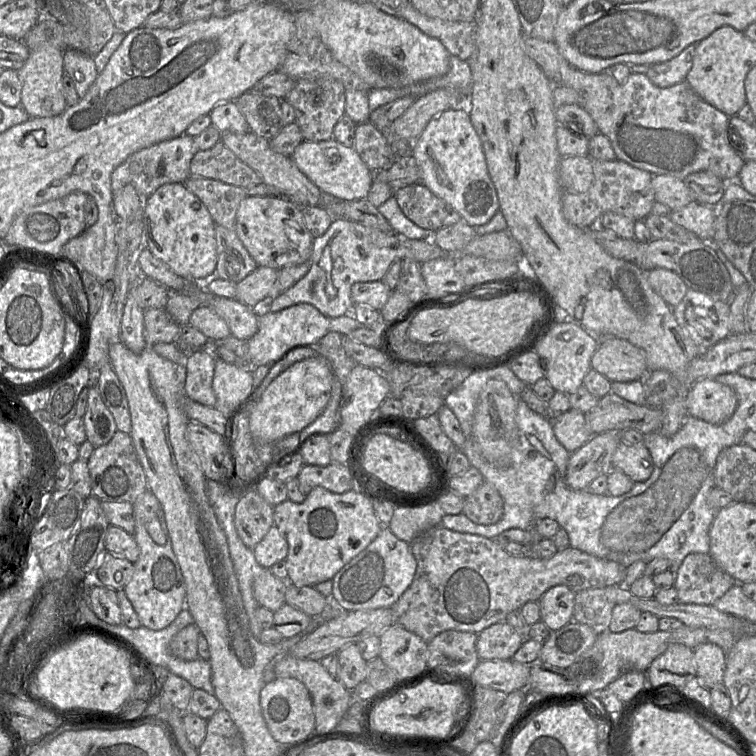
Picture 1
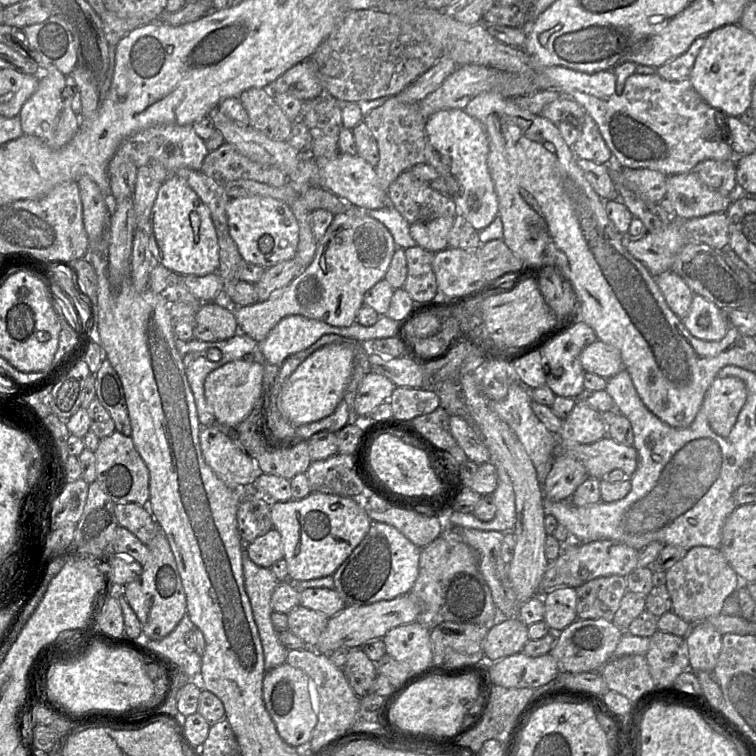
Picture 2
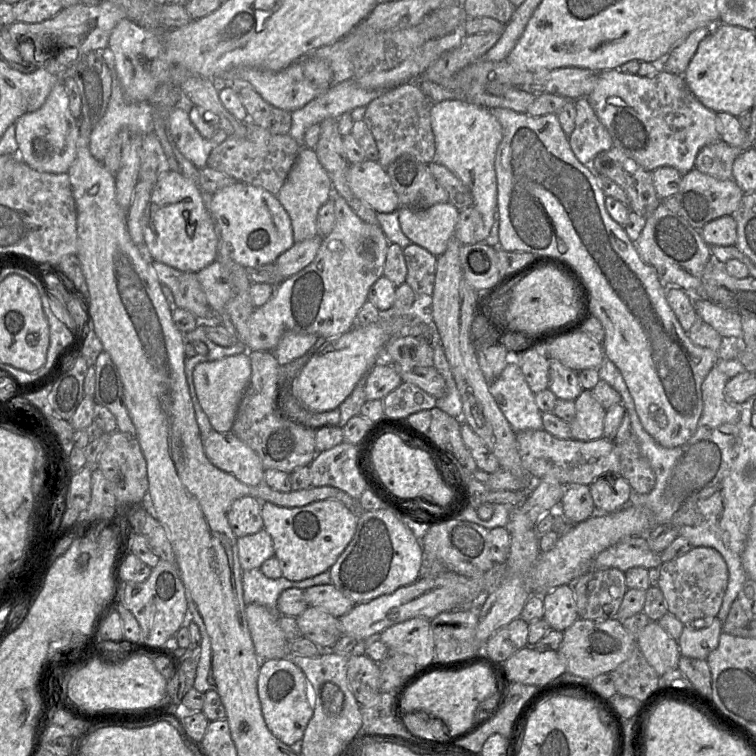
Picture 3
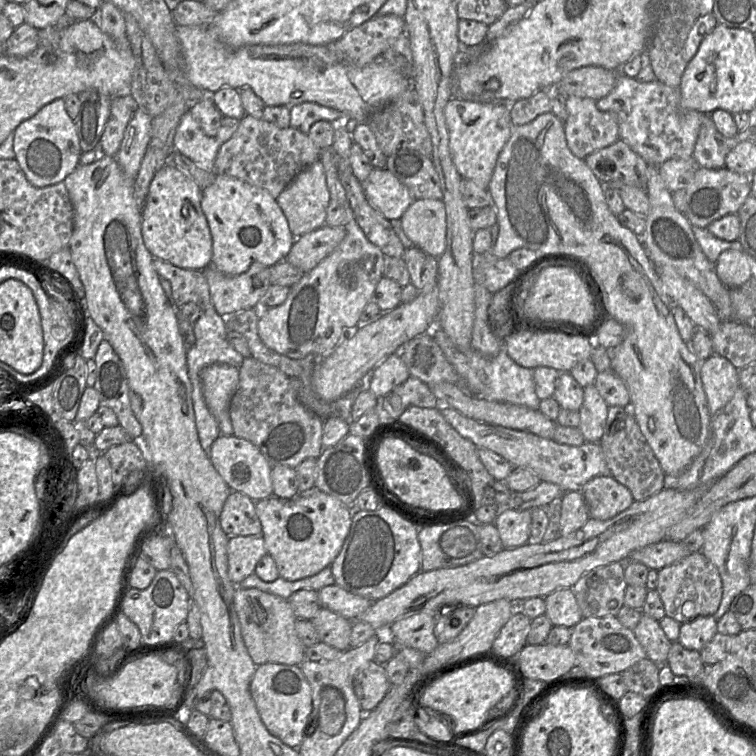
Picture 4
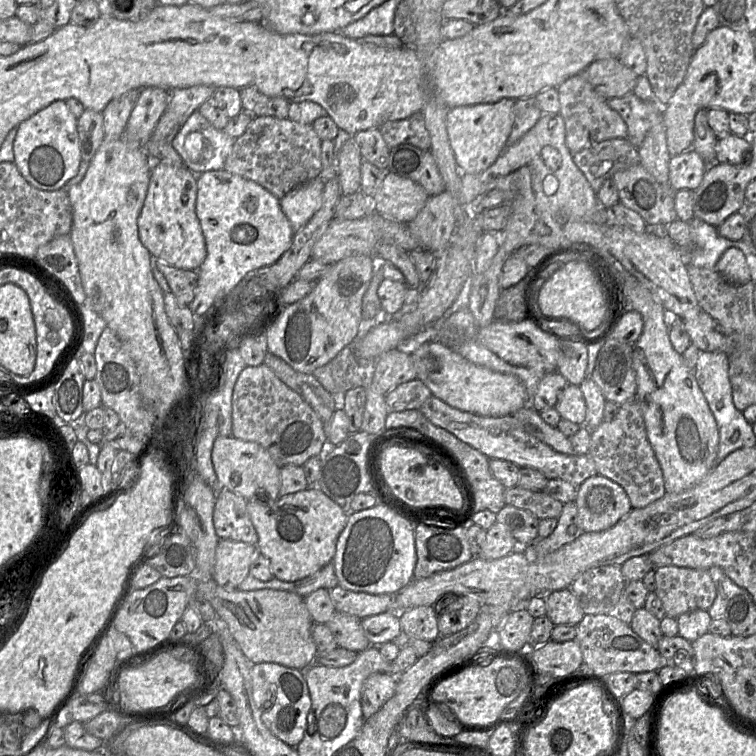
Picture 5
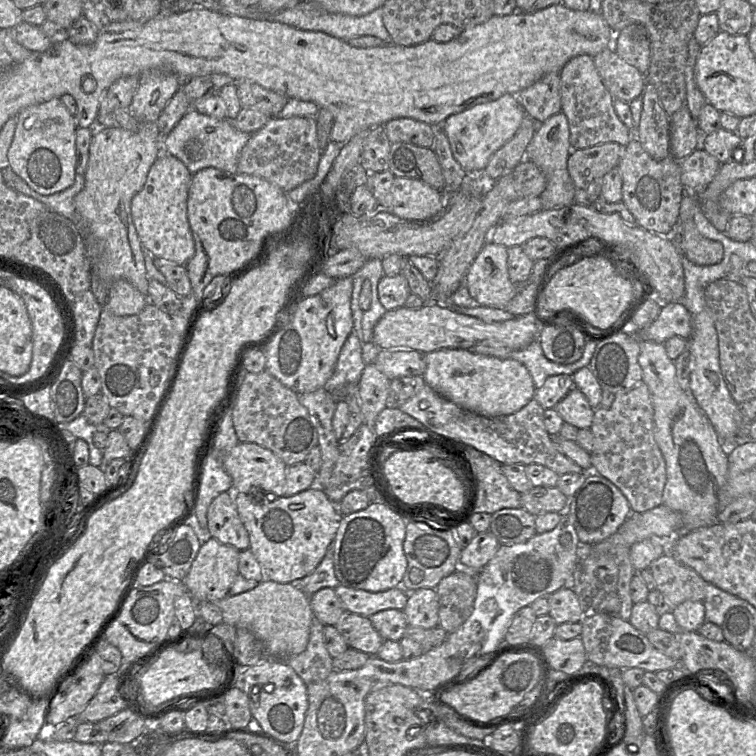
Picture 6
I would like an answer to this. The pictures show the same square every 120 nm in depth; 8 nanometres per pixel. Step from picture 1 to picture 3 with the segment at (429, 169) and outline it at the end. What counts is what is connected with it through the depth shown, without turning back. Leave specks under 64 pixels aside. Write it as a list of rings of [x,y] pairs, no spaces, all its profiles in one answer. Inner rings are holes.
[[[458,99],[431,104],[431,127],[435,137],[435,161],[454,173],[469,189],[473,197],[472,207],[476,211],[474,243],[483,243],[496,219],[497,180],[494,163],[503,137],[502,127],[490,109]]]

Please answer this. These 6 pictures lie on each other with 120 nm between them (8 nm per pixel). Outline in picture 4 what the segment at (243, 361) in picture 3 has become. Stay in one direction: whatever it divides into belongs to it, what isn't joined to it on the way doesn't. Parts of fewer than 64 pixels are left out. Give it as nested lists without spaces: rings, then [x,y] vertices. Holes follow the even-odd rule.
[[[225,363],[210,364],[201,370],[200,378],[205,403],[217,420],[221,435],[233,435],[229,409],[239,383],[239,368]]]

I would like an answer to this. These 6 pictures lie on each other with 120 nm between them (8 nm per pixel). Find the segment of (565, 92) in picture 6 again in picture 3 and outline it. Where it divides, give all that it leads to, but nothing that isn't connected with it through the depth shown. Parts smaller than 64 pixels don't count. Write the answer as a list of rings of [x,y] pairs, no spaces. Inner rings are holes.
[[[578,98],[574,106],[575,128],[568,136],[569,145],[582,164],[590,165],[597,154],[613,147],[612,139],[587,98]]]

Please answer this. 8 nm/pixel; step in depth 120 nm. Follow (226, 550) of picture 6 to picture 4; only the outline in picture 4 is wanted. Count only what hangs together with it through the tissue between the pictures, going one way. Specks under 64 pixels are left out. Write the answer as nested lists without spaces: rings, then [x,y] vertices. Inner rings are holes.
[[[263,536],[230,537],[227,546],[230,580],[239,585],[254,573],[257,563],[266,554]]]

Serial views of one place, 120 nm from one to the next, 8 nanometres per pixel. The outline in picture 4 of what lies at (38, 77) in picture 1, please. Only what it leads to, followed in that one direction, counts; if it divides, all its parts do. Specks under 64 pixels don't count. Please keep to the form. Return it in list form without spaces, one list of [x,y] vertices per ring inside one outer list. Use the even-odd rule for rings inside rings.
[[[64,98],[44,105],[34,116],[20,123],[15,129],[13,149],[15,159],[33,186],[62,182],[78,166],[82,153],[75,122],[65,109]]]

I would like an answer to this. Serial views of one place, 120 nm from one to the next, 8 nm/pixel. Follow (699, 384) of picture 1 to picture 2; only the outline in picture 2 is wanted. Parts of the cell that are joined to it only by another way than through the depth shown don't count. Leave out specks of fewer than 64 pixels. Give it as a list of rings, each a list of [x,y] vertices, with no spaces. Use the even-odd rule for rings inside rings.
[[[716,377],[707,389],[701,407],[714,433],[726,437],[746,401],[744,382],[738,377]]]

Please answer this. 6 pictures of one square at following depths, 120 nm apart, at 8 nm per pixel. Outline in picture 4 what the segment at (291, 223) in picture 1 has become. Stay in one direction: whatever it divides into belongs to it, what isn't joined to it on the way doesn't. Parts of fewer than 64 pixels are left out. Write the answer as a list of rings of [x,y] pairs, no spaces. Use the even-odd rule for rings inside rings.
[[[217,174],[215,181],[202,190],[201,208],[212,236],[211,264],[227,275],[242,274],[254,264],[270,267],[285,260],[296,239],[292,236],[282,209],[266,189],[228,175]]]

